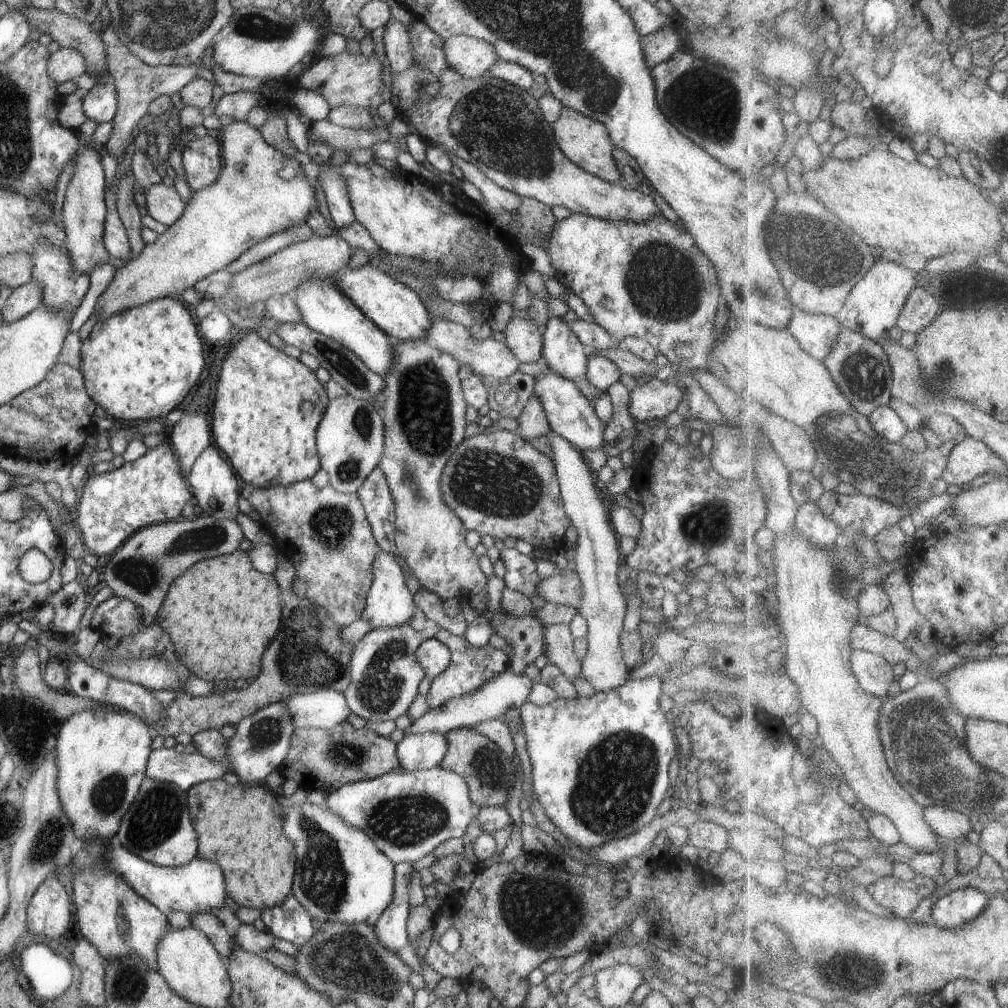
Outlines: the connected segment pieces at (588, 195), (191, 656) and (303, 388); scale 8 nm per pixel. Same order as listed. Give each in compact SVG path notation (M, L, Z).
M418 19L414 20L408 30L416 63L432 72L441 85L434 100L412 109L398 111L398 116L402 119L413 122L425 144L439 146L453 159L473 163L491 182L509 192L514 192L520 198L529 197L550 207L559 205L572 213L613 222L643 222L662 215L660 208L648 194L643 194L639 190L626 190L618 183L601 180L575 166L564 156L555 142L553 127L544 119L536 98L530 96L528 90L509 84L498 77L492 77L489 73L474 79L466 79L447 62L444 53L446 40L441 35L434 33Z
M239 549L226 556L202 560L192 568L188 568L180 578L176 578L158 610L156 624L169 635L174 645L175 655L194 677L213 682L236 681L239 678L252 681L252 678L256 679L259 676L262 652L266 650L266 646L272 642L272 638L280 628L282 606L280 606L278 594L280 594L280 588L274 576L260 574L252 566L249 552Z
M257 331L241 335L227 352L212 404L213 445L230 460L229 464L238 471L238 476L254 487L289 486L297 481L311 480L321 470L316 434L330 402L325 387L314 371L270 346Z

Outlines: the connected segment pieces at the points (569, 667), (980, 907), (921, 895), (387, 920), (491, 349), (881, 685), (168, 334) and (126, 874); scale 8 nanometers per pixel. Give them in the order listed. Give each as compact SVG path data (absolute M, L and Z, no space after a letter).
M549 625L544 630L544 643L547 662L554 664L568 679L581 676L581 662L575 656L575 637L568 625Z
M962 888L937 900L933 915L944 929L958 929L974 923L992 902L992 896L978 888Z
M916 876L909 882L889 877L868 886L868 892L876 903L886 907L891 914L908 919L920 902L938 888L935 881L928 877Z
M410 863L395 864L395 890L392 903L384 913L374 922L373 928L377 940L381 944L402 958L411 970L421 973L422 960L410 944L407 934L409 918L409 888L407 880L412 872Z
M432 318L430 329L426 332L426 337L426 342L432 347L456 357L460 365L469 366L472 372L480 378L503 380L515 374L518 368L520 368L518 358L514 356L504 342L498 342L498 340L492 338L474 341L470 337L468 329L448 320Z
M856 649L853 652L853 668L859 677L860 685L867 692L886 699L892 684L897 680L895 665L879 653L865 649Z
M178 298L155 299L112 317L99 319L88 338L83 340L81 349L79 370L83 375L86 393L109 417L122 423L166 417L202 381L200 376L206 367L202 341L194 317Z
M114 838L108 844L107 865L128 881L139 896L156 906L164 915L171 911L181 911L189 916L195 913L213 913L225 906L228 893L224 874L213 861L197 857L182 867L162 867L131 854Z

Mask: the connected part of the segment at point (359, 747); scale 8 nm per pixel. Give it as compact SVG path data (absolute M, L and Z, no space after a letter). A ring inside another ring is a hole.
M345 722L332 729L296 729L289 754L278 770L284 780L290 778L303 789L322 789L328 795L341 785L383 776L399 765L396 742L380 736L369 726L356 729Z

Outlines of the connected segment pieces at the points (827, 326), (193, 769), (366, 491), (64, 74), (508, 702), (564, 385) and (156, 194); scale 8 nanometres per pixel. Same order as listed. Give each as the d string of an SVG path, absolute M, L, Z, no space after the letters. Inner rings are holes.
M800 310L790 326L804 349L819 360L826 360L839 344L843 325L838 316L815 314Z
M163 747L153 750L145 774L151 780L168 782L187 792L193 785L224 779L224 776L231 774L231 769L229 755L216 761L197 751L194 754L179 754L174 749Z
M377 467L357 491L374 539L385 552L395 553L395 503L384 474Z
M61 47L50 56L47 72L60 85L82 76L87 72L87 67L82 54L69 47Z
M508 670L503 674L497 675L493 680L490 680L480 691L472 695L465 695L454 698L446 702L438 709L431 709L424 716L414 720L410 728L404 730L405 736L409 733L426 733L437 731L442 733L450 733L455 729L473 729L480 722L491 719L504 720L503 714L508 708L517 706L518 708L528 700L528 696L534 685L534 681L528 676L517 673L510 673Z
M547 372L534 376L534 396L538 396L542 408L546 414L551 432L557 432L558 436L568 440L584 452L584 450L602 450L604 448L605 422L597 416L595 408L590 406L590 400L578 390L578 386L572 380L566 380L562 376Z
M163 183L154 184L145 191L145 202L148 215L156 220L156 222L166 225L166 227L178 221L182 217L185 207L187 206L186 202L183 202L180 194L178 194L174 187L169 188Z

